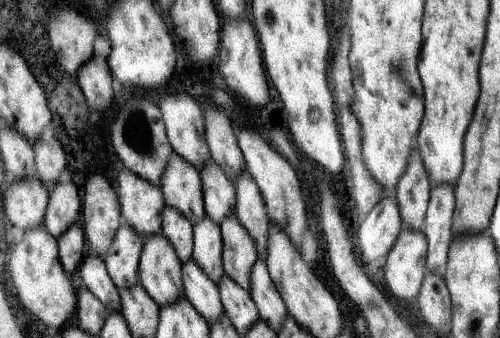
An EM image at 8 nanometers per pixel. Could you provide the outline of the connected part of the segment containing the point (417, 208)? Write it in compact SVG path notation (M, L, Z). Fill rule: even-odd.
M415 146L404 175L395 189L401 220L411 230L422 231L431 189L432 179Z

